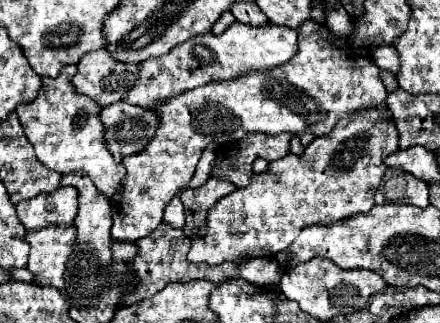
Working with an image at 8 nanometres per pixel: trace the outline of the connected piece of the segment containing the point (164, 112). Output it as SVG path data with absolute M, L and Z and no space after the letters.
M308 19L298 27L298 55L294 55L284 65L274 67L270 71L246 73L242 77L236 77L234 81L208 83L158 103L154 107L154 113L160 117L160 127L156 129L154 139L148 141L148 147L144 147L144 151L138 151L136 155L122 159L122 165L126 167L126 177L120 181L120 193L112 197L112 219L114 219L112 239L134 243L150 235L160 225L164 207L170 203L176 191L190 183L200 153L210 143L222 145L230 143L230 139L238 141L246 137L246 133L250 131L266 135L280 135L280 133L292 133L292 135L314 133L318 137L326 135L334 129L338 119L348 117L360 111L362 107L374 109L380 101L386 101L388 93L378 73L380 69L370 59L346 51L346 41L334 37L324 23Z

